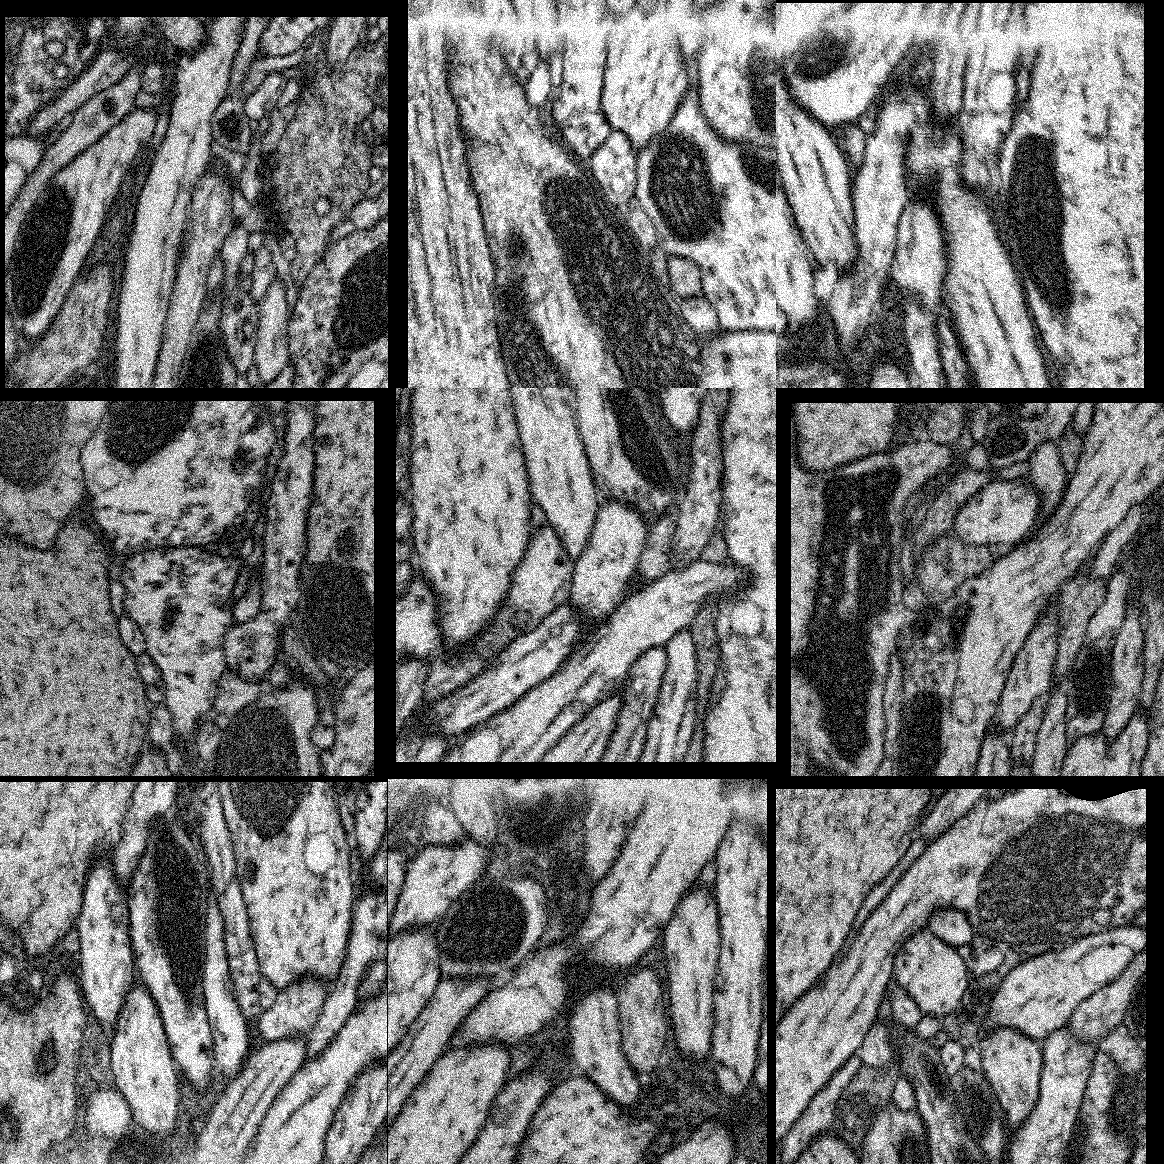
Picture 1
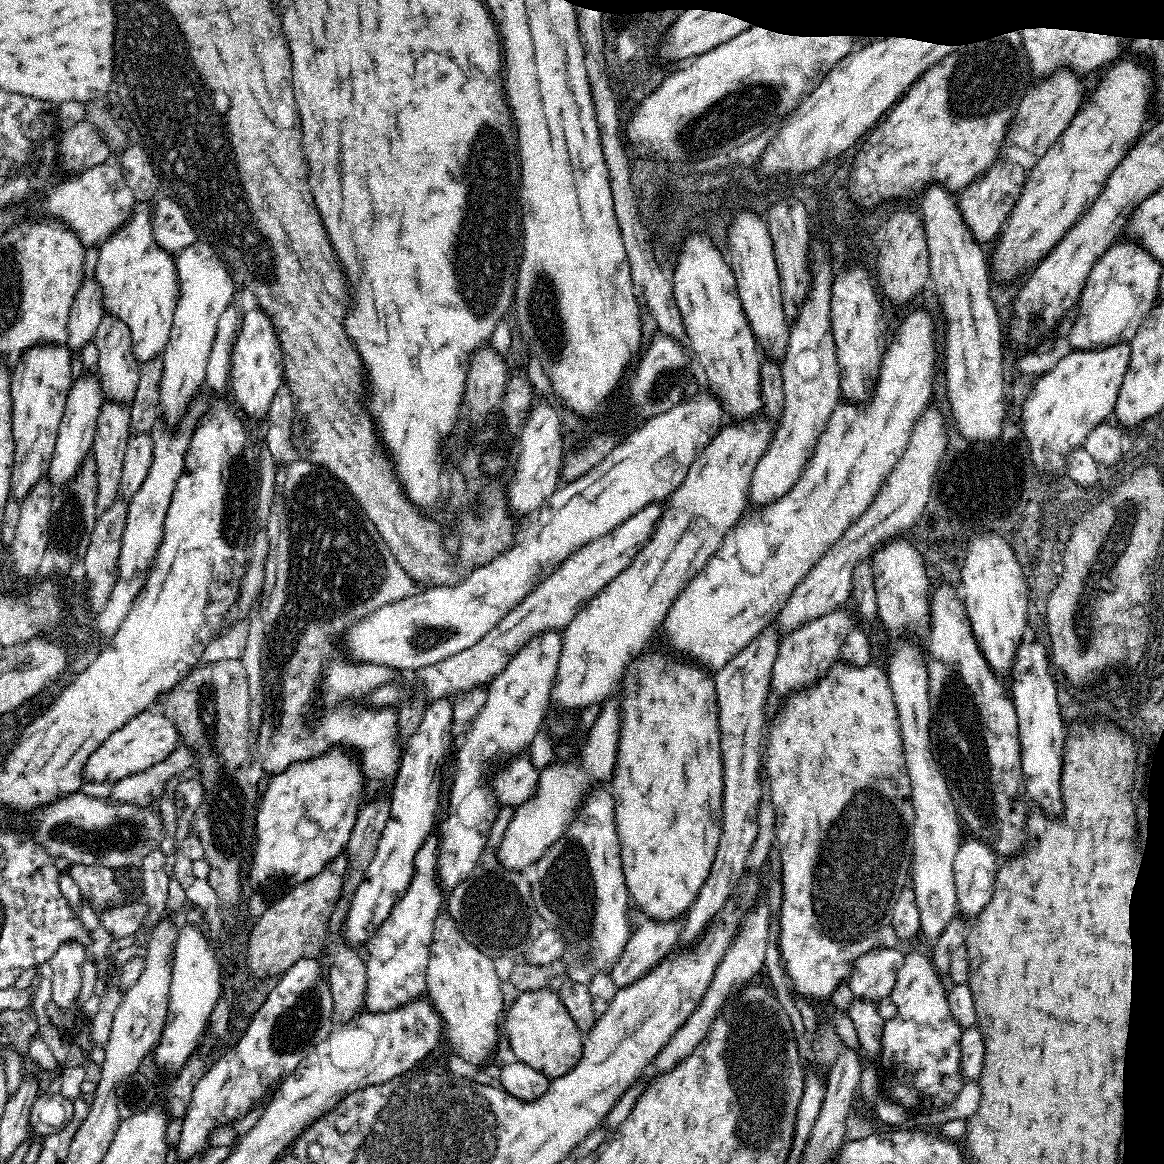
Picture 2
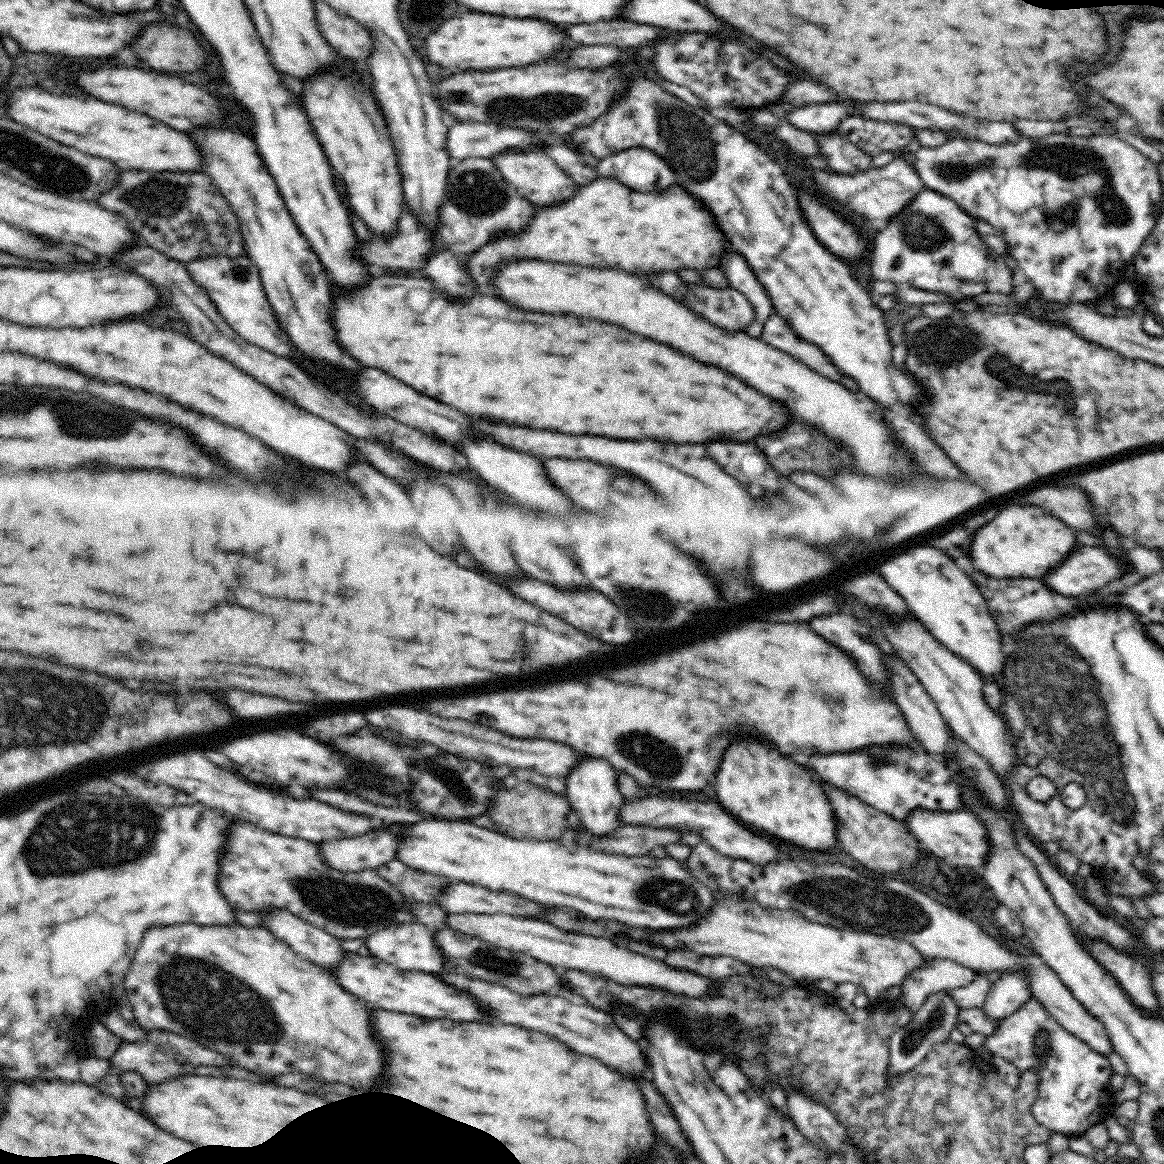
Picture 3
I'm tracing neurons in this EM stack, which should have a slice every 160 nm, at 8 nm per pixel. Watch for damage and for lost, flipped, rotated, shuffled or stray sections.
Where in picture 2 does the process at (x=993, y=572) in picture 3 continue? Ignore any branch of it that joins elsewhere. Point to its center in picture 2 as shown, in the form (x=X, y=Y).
(x=543, y=1035)

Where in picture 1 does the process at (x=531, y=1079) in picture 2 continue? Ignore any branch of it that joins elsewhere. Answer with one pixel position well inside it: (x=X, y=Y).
(x=951, y=926)

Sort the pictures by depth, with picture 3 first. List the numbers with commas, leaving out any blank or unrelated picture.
3, 1, 2

